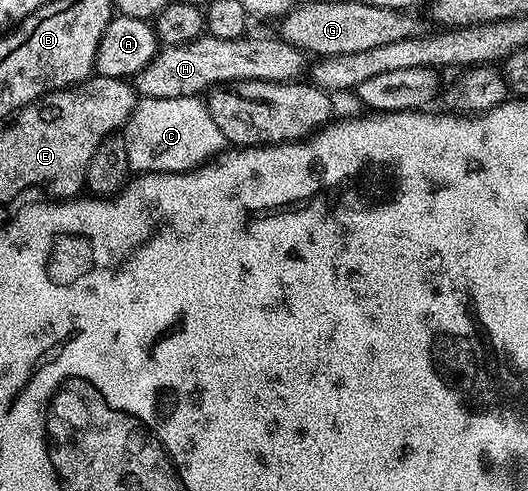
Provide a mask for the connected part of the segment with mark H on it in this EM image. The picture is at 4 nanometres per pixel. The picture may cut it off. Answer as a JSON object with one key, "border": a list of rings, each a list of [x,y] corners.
{"border":[[[246,35],[239,39],[219,39],[204,36],[186,45],[166,45],[158,48],[151,63],[139,71],[135,78],[135,88],[142,98],[151,99],[183,99],[184,97],[201,97],[210,91],[233,85],[237,81],[279,81],[286,83],[298,80],[305,69],[307,54],[295,48],[291,43],[281,40],[280,36],[253,37]]]}

